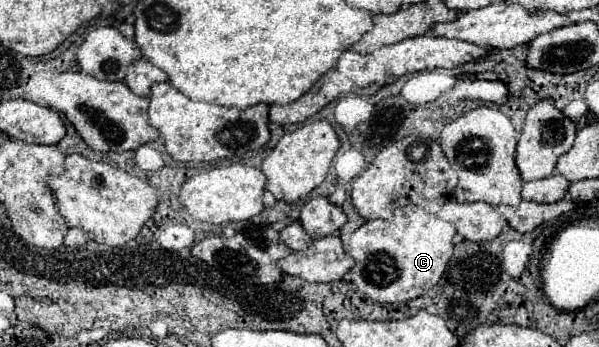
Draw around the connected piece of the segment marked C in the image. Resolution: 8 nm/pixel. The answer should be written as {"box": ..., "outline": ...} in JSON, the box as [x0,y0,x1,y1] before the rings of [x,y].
{"box":[347,205,457,303],"outline":[[[405,205],[393,211],[393,219],[365,221],[349,241],[347,255],[355,259],[355,271],[351,267],[349,279],[355,287],[381,303],[401,303],[423,295],[433,289],[445,273],[447,263],[453,257],[453,237],[457,229],[419,205]]]}

